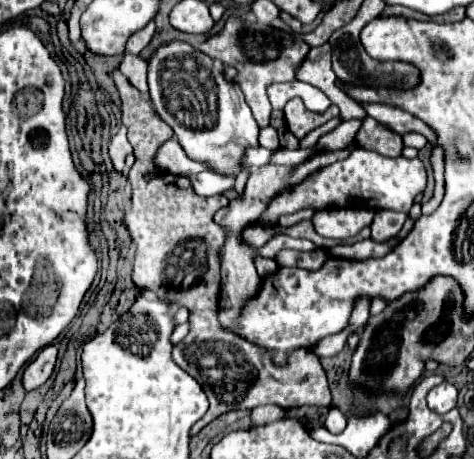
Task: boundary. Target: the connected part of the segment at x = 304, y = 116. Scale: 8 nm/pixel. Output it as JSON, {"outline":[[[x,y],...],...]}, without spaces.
{"outline":[[[294,97],[294,99],[290,99],[290,101],[286,103],[286,107],[284,107],[284,117],[286,117],[286,127],[288,127],[288,131],[290,131],[294,137],[302,139],[308,131],[312,131],[312,129],[316,129],[318,125],[322,125],[322,123],[338,117],[338,107],[336,107],[336,105],[330,105],[330,109],[326,109],[324,113],[312,113],[312,111],[308,111],[308,109],[304,107],[302,99]]]}

